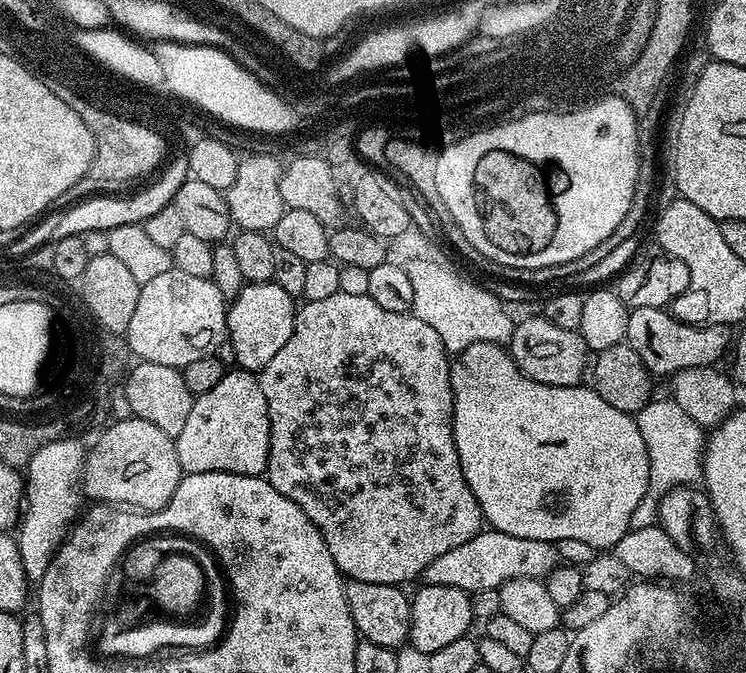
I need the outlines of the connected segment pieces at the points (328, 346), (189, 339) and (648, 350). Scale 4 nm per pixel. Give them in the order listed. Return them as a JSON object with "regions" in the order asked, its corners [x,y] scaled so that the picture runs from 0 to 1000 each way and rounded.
{"regions":[[[[454,434],[453,437],[442,437],[442,443],[426,443],[425,446],[403,450],[394,478],[394,496],[389,496],[389,508],[383,508],[383,514],[378,514],[378,520],[373,520],[373,526],[367,526],[367,532],[362,532],[362,538],[357,538],[354,548],[346,554],[346,563],[351,574],[351,585],[357,590],[359,620],[362,621],[362,675],[359,676],[357,710],[367,722],[367,728],[373,728],[373,734],[383,734],[383,740],[389,740],[389,746],[394,746],[394,752],[399,752],[405,758],[405,764],[410,764],[410,770],[416,770],[416,776],[421,776],[421,782],[426,782],[426,788],[432,793],[448,835],[466,862],[512,865],[513,868],[532,871],[546,869],[546,862],[552,862],[556,856],[558,860],[567,857],[571,841],[576,841],[576,835],[582,835],[582,829],[592,829],[592,823],[598,823],[598,817],[609,817],[609,811],[619,811],[619,805],[630,805],[630,799],[635,799],[650,783],[649,765],[630,728],[630,722],[625,722],[625,710],[619,704],[619,692],[614,686],[614,669],[609,663],[603,526],[592,514],[592,502],[587,502],[586,493],[578,484],[571,484],[571,478],[566,478],[566,473],[552,468],[551,462],[512,461],[512,455],[507,455],[507,449],[501,449],[501,443],[485,437]]],[[[229,398],[223,407],[212,407],[202,419],[188,425],[185,455],[174,471],[174,484],[169,495],[172,522],[184,536],[212,538],[212,544],[228,544],[245,550],[264,532],[286,527],[306,498],[306,461],[303,441],[284,415],[260,413],[255,407],[244,407],[244,401]]],[[[850,458],[842,467],[839,510],[855,532],[861,532],[870,553],[895,562],[909,550],[948,547],[965,538],[960,535],[968,533],[971,522],[979,517],[976,493],[977,489],[968,481],[921,481],[889,458]]]]}

